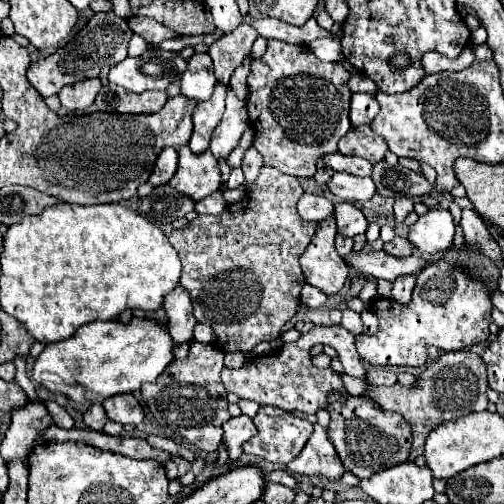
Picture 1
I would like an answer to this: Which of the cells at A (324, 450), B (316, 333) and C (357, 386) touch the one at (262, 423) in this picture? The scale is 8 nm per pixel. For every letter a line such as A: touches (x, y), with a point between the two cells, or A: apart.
A: touches (304, 445)
B: touches (277, 408)
C: apart

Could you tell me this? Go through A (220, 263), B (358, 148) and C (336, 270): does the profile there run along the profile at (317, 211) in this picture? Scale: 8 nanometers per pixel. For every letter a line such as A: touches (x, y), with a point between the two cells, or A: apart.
A: touches (298, 212)
B: apart
C: touches (325, 217)

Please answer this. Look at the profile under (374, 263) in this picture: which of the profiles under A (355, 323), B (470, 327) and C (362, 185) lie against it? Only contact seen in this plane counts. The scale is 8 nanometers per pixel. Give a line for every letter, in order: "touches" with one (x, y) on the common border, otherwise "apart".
A: apart
B: touches (424, 268)
C: apart

